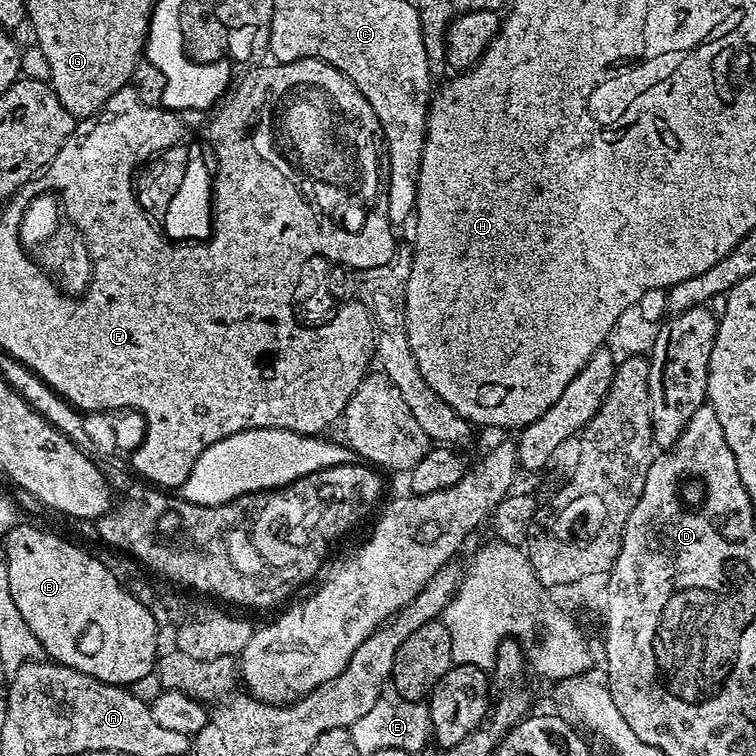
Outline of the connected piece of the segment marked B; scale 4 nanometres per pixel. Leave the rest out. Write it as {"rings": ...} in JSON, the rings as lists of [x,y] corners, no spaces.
{"rings":[[[17,523],[16,527],[8,532],[7,539],[3,541],[4,556],[2,562],[8,568],[8,577],[10,578],[10,598],[14,598],[14,606],[18,606],[18,614],[22,614],[22,618],[26,622],[26,626],[30,626],[30,630],[34,634],[34,638],[38,638],[38,642],[44,647],[44,656],[47,659],[56,661],[57,664],[65,664],[74,670],[78,670],[82,674],[90,674],[94,678],[98,678],[107,684],[119,684],[121,686],[130,686],[134,682],[138,682],[138,678],[146,678],[146,674],[150,674],[156,667],[158,659],[158,647],[156,648],[156,631],[158,625],[150,610],[142,603],[138,602],[118,584],[117,579],[106,570],[106,566],[102,566],[102,562],[98,557],[94,557],[91,551],[79,548],[76,544],[71,544],[68,540],[63,540],[60,536],[55,536],[52,532],[47,532],[44,528],[35,528],[32,524]]]}

